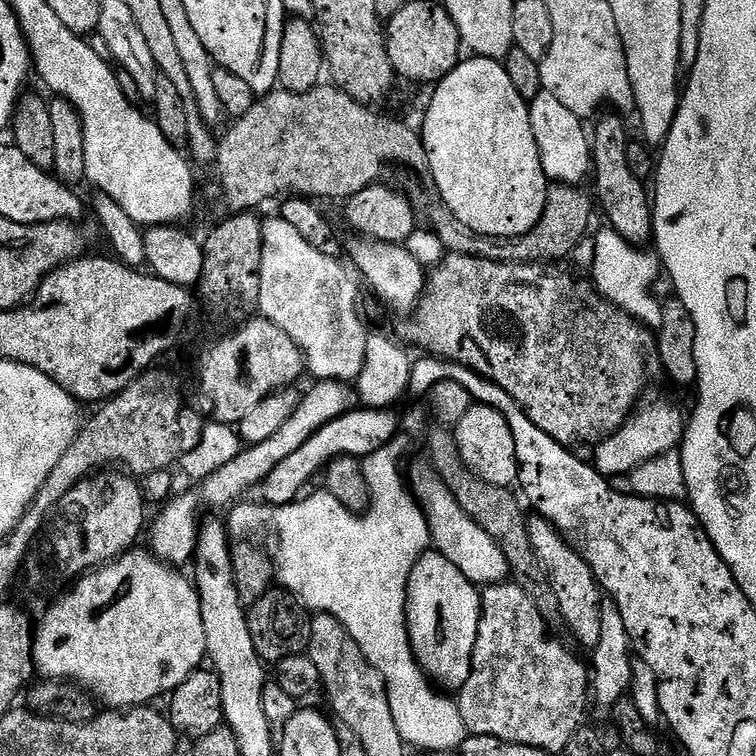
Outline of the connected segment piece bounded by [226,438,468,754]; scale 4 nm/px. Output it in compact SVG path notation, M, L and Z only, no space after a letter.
M397 438L382 450L374 450L374 454L363 457L366 482L372 487L372 504L363 514L346 510L338 498L331 496L327 490L319 490L313 496L305 495L297 499L296 503L284 504L280 508L273 508L263 502L237 503L227 513L226 527L232 538L252 538L255 532L269 532L276 536L275 579L279 583L281 580L284 583L281 585L298 597L305 609L316 614L332 615L353 635L362 653L388 684L394 723L398 726L402 741L411 747L414 745L444 754L460 745L468 731L462 722L459 703L451 695L437 690L420 669L408 633L408 579L420 557L433 547L433 542L432 528L424 517L424 510L406 483L405 473L404 476L400 473L400 459L407 448L407 442Z

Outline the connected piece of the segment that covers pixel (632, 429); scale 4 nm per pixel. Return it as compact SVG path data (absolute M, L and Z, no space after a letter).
M652 400L649 404L641 403L614 435L607 436L595 445L594 466L605 478L627 477L629 472L633 472L644 462L650 462L650 458L658 458L658 454L673 451L683 441L685 427L685 413L672 408L670 401Z

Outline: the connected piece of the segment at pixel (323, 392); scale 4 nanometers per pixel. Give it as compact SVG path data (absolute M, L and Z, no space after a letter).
M322 380L313 383L313 385L308 393L305 391L301 395L297 410L276 434L271 435L264 442L245 447L232 462L202 481L199 485L200 496L210 507L225 507L224 509L227 509L229 506L243 501L247 497L244 495L251 488L252 491L259 489L260 483L266 478L266 474L270 474L270 470L274 470L274 466L278 466L278 462L283 462L289 454L294 454L294 450L298 450L298 446L302 446L302 442L306 442L306 438L310 438L322 426L334 422L342 414L351 412L353 408L357 407L357 393L351 383Z

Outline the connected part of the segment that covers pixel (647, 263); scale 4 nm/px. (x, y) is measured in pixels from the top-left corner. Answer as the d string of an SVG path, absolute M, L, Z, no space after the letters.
M607 226L601 228L601 232L595 233L594 236L596 249L594 266L590 269L591 283L596 285L596 289L607 300L614 302L614 306L626 310L626 314L640 321L645 328L659 329L664 306L661 297L658 298L652 293L652 287L655 286L656 279L662 276L660 257L655 251L645 250L643 247L626 242L626 238L622 238L622 234L618 234L613 228Z

